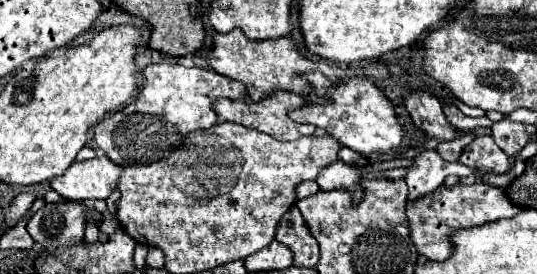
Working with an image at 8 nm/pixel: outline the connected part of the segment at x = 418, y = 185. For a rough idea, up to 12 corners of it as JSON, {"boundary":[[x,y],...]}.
{"boundary":[[433,149],[411,165],[405,183],[409,197],[433,193],[447,175],[493,175],[457,161],[443,161]]}

